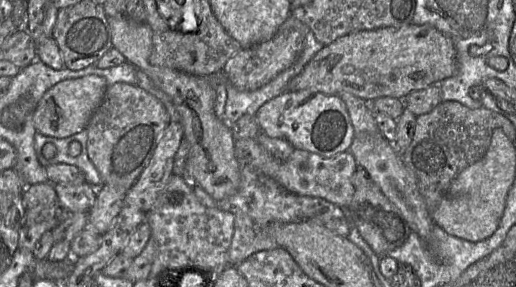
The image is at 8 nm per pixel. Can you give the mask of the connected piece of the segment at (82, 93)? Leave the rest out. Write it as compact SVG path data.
M98 75L66 79L55 84L44 93L36 106L33 116L36 131L45 136L63 139L86 130L108 86L106 80Z

